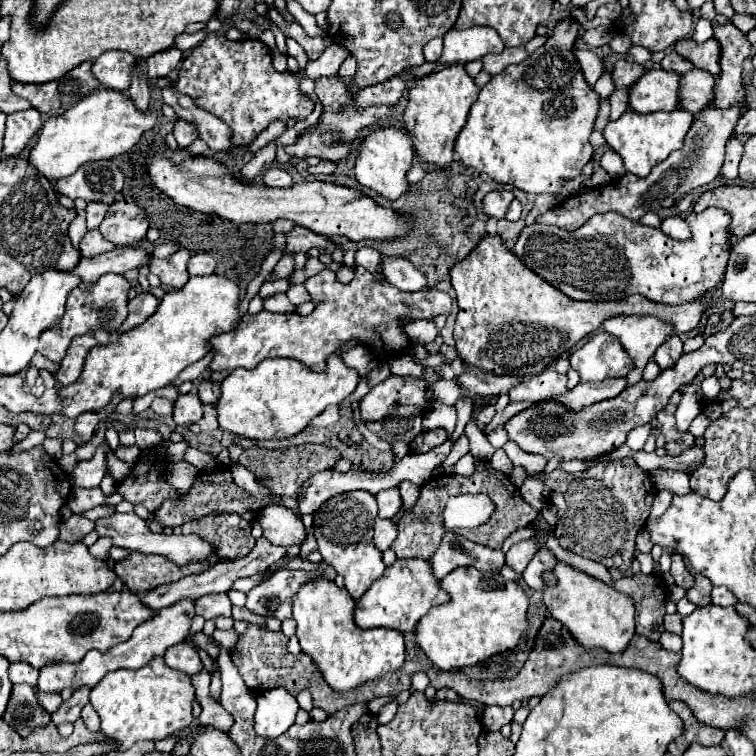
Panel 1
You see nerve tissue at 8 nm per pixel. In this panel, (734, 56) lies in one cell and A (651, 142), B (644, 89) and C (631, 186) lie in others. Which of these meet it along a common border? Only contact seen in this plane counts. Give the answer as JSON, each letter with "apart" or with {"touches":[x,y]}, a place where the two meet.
{"A":"apart","B":"apart","C":{"touches":[727,108]}}

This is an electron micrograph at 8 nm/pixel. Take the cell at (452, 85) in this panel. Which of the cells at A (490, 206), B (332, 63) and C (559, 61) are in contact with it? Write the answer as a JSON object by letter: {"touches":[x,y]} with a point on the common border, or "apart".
{"A":"apart","B":"apart","C":{"touches":[465,123]}}

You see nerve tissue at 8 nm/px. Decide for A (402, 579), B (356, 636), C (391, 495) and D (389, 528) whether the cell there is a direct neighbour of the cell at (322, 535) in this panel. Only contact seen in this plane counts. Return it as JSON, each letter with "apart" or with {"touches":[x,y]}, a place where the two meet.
{"A":{"touches":[371,584]},"B":{"touches":[349,594]},"C":{"touches":[377,505]},"D":{"touches":[372,535]}}

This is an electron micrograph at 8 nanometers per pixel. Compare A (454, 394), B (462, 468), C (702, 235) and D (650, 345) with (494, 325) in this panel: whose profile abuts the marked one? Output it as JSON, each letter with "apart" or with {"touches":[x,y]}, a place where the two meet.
{"A":"apart","B":"apart","C":{"touches":[547,281]},"D":{"touches":[642,314]}}

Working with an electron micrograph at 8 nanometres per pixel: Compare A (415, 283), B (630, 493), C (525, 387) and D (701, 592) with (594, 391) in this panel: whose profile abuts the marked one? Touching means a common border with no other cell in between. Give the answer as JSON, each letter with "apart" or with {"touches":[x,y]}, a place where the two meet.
{"A":"apart","B":"apart","C":{"touches":[561,394]},"D":"apart"}

